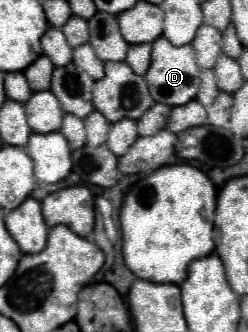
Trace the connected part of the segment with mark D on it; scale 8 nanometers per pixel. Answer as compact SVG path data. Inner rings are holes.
M159 37L153 43L151 67L145 75L145 79L147 79L153 101L157 101L157 103L165 103L169 107L175 107L175 105L183 105L183 103L195 99L195 95L199 91L199 67L195 63L193 47L191 45L175 47L165 37Z

